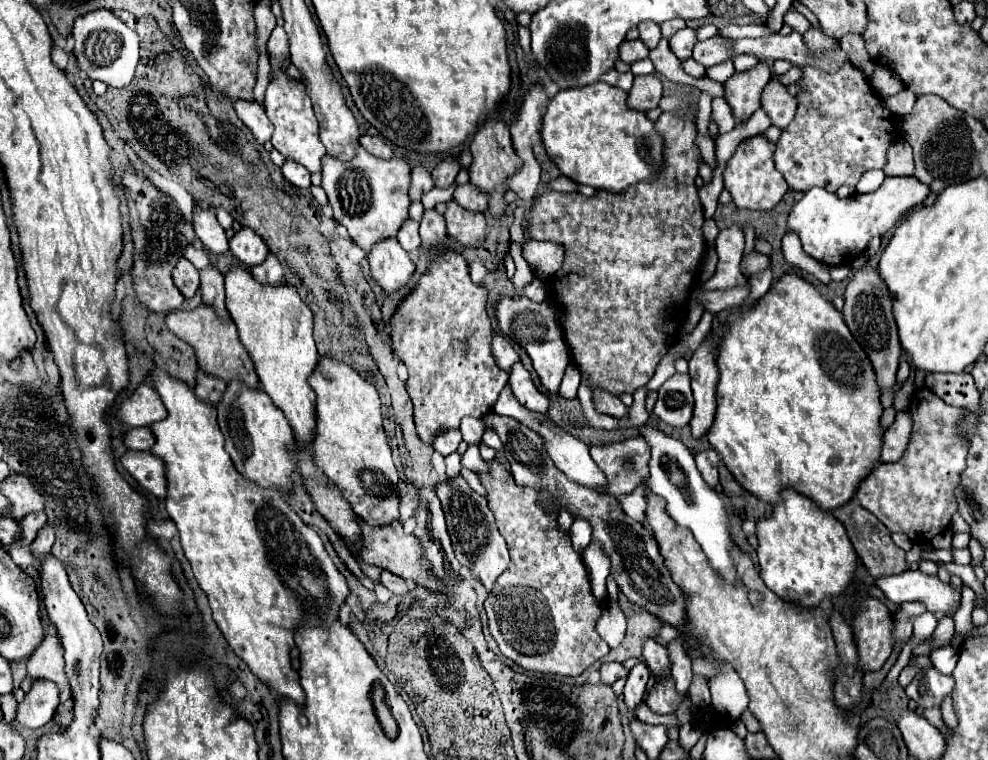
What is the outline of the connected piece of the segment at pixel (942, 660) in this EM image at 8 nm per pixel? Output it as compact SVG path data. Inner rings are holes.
M945 646L945 648L937 648L931 652L931 662L933 666L941 672L951 676L955 664L957 664L957 648L953 646Z

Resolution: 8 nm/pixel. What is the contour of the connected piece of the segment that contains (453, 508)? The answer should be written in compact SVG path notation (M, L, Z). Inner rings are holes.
M461 474L455 478L441 480L437 484L437 496L439 496L443 512L445 512L447 530L451 534L457 560L463 566L467 566L471 572L479 574L483 586L487 590L491 590L495 580L499 578L499 574L509 566L509 550L495 526L493 512L487 508L487 500L481 494L477 494Z

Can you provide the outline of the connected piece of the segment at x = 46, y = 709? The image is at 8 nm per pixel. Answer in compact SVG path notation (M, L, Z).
M37 680L31 692L25 694L25 700L17 706L13 722L29 730L43 728L47 722L51 722L57 706L59 706L59 690L55 682Z

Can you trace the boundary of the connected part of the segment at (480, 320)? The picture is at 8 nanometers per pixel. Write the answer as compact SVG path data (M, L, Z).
M443 248L431 260L427 272L419 278L417 288L413 288L397 306L391 318L391 348L393 354L407 366L407 392L415 408L415 426L423 442L431 444L437 434L449 428L459 428L463 416L485 416L497 402L499 392L507 384L507 372L497 368L491 354L491 330L487 316L487 294L483 284L475 284L469 278L469 266L465 258L453 248Z

